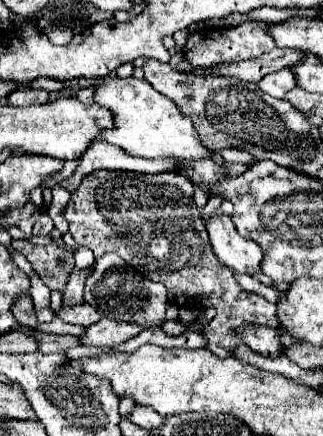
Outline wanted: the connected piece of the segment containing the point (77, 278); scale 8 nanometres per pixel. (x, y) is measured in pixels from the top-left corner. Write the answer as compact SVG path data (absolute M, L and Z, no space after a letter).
M73 270L71 278L67 282L67 288L63 292L63 304L65 306L79 306L83 304L83 284L87 278L87 270Z

